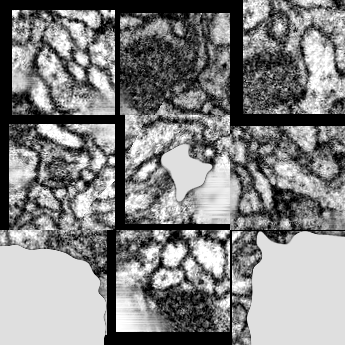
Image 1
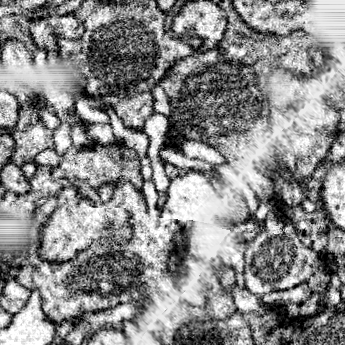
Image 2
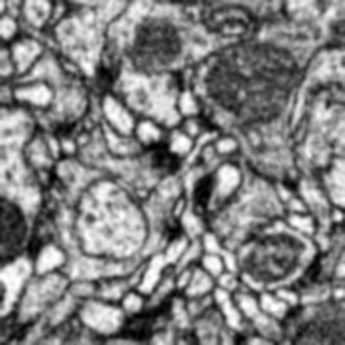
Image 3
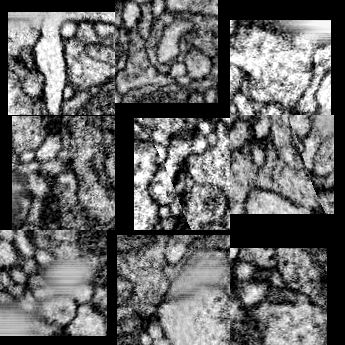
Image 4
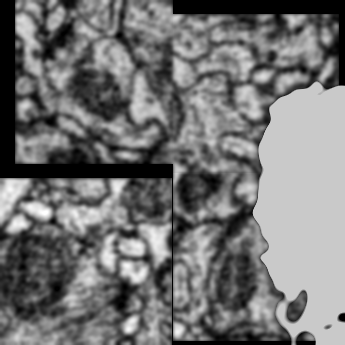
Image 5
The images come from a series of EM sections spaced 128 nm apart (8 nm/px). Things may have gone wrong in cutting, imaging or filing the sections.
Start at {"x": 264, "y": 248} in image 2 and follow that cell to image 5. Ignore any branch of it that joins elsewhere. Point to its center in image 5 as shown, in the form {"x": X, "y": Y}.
{"x": 133, "y": 247}

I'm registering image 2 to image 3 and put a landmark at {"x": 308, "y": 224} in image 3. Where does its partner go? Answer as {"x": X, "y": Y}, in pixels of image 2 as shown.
{"x": 276, "y": 221}

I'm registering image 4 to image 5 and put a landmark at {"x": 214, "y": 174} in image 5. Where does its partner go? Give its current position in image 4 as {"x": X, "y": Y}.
{"x": 301, "y": 322}

